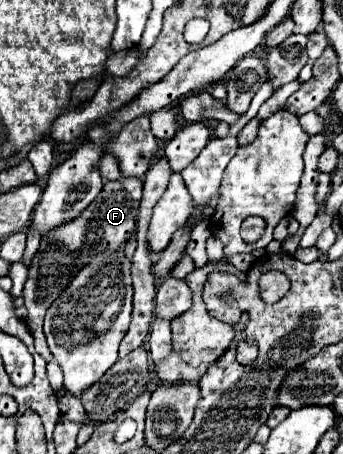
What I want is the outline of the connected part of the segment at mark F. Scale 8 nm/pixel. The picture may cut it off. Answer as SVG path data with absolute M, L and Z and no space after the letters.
M120 178L116 182L106 182L102 192L96 196L96 200L84 212L80 212L76 220L70 220L68 224L60 224L60 228L54 228L52 232L48 232L48 236L42 236L40 248L32 258L32 264L28 266L28 280L24 284L24 306L28 308L26 324L34 336L36 352L44 360L52 358L52 354L48 352L46 336L42 332L44 312L68 286L74 272L78 272L84 264L88 264L90 256L106 250L116 252L126 244L128 236L136 230L140 198L142 198L140 178Z

